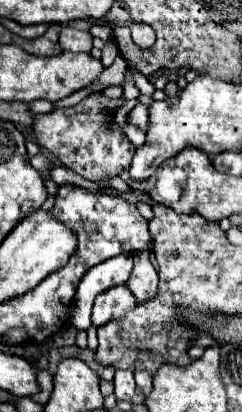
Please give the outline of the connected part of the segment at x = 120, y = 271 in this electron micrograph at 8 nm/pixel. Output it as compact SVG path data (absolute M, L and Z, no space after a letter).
M115 256L99 266L93 266L79 282L73 298L73 324L77 330L87 330L91 326L91 308L97 294L125 284L133 270L133 256Z

